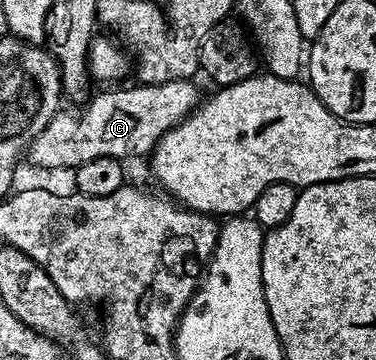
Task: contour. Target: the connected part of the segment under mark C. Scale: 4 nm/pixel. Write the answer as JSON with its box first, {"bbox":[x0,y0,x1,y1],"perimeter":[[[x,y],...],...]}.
{"bbox":[27,79,199,171],"perimeter":[[[180,79],[166,83],[149,83],[125,87],[122,91],[101,91],[82,111],[81,116],[72,115],[66,109],[58,110],[51,117],[47,129],[35,137],[27,152],[27,163],[33,167],[42,167],[45,171],[61,171],[64,167],[76,169],[87,165],[87,161],[95,161],[95,157],[111,157],[128,161],[136,155],[148,156],[157,143],[175,125],[179,125],[199,105],[196,82]]]}

